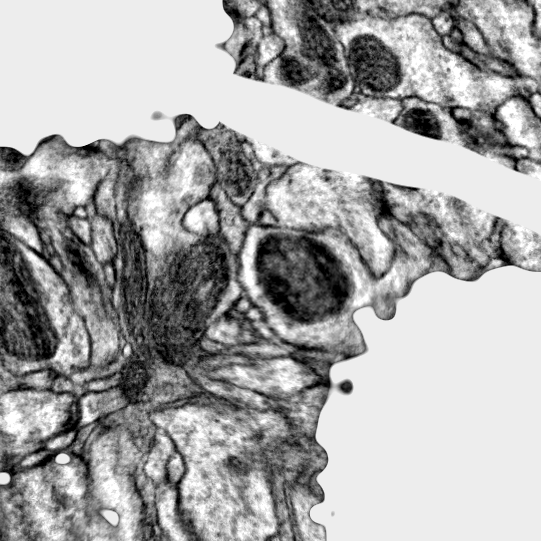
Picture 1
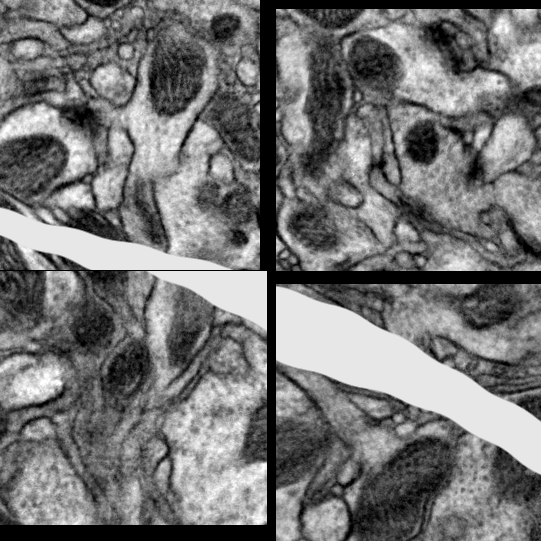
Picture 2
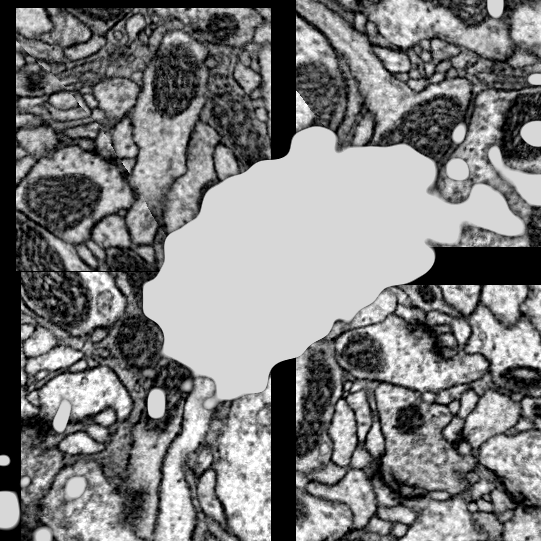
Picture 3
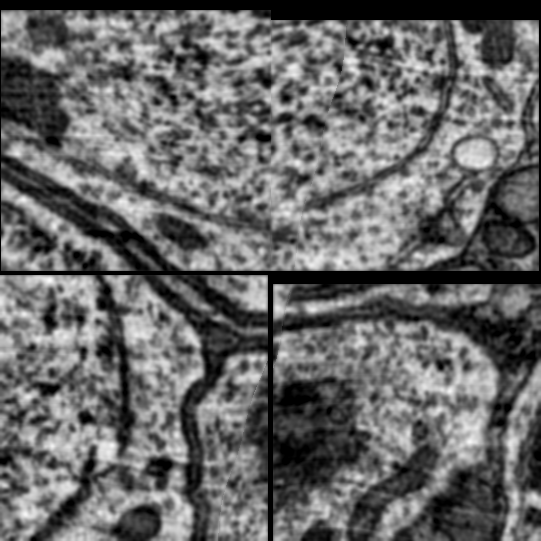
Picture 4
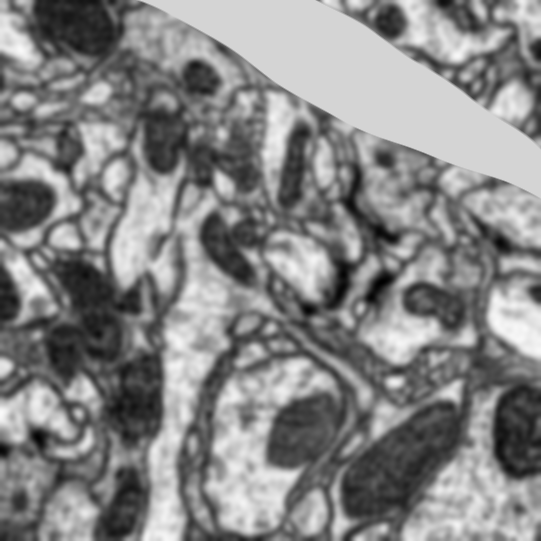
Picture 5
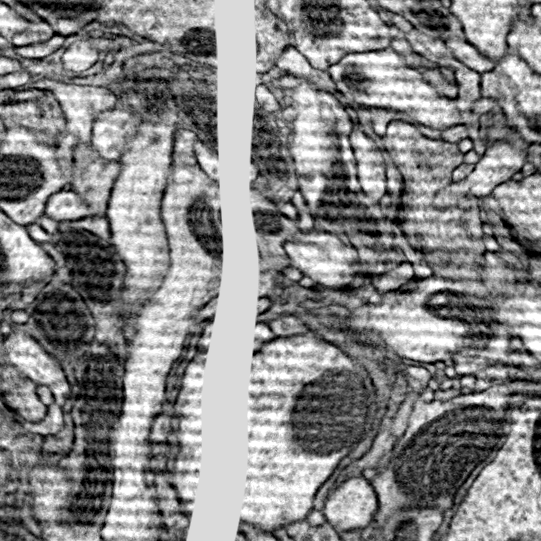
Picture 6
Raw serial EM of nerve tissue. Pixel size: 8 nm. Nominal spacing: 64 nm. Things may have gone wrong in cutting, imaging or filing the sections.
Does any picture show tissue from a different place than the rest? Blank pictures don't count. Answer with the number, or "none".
4

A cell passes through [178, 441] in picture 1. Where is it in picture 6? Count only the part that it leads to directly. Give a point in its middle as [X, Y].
[267, 479]

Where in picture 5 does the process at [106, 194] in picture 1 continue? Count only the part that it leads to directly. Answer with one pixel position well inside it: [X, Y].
[112, 182]

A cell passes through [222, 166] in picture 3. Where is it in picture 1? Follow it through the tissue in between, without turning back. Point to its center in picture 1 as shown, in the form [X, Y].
[200, 219]

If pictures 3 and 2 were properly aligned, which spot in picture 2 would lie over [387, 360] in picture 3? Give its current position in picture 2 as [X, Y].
[397, 70]

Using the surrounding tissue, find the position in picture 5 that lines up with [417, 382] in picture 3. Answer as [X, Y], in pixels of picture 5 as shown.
[445, 55]

